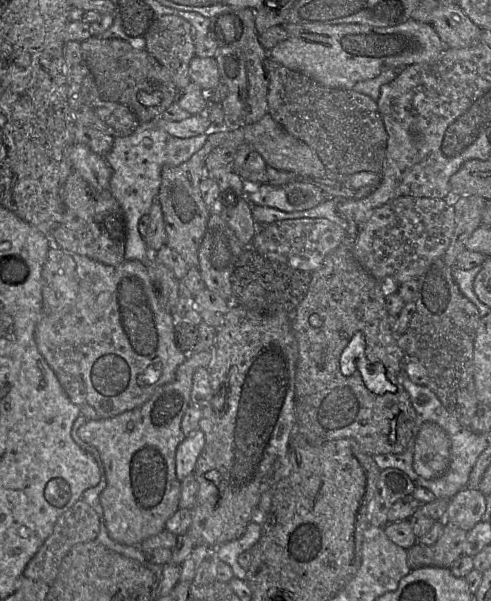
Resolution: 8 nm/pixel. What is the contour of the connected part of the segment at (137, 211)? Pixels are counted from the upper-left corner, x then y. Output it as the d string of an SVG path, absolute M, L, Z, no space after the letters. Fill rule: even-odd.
M140 123L131 135L114 138L113 146L104 159L112 169L111 193L119 203L127 222L126 260L138 260L145 265L155 260L156 251L148 248L139 232L140 219L149 214L154 201L157 200L163 167L179 166L188 161L204 146L207 139L208 134L191 138L174 137L160 128L153 127L152 123Z

